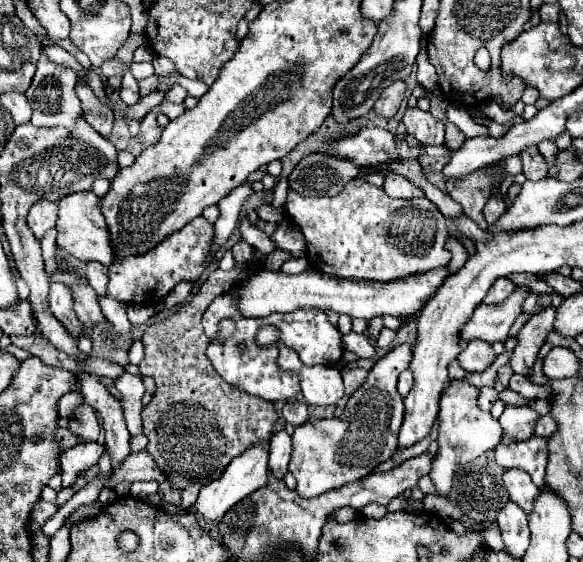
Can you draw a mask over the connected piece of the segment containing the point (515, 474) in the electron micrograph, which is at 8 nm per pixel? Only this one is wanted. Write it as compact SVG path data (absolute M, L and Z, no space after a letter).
M508 469L504 473L504 485L510 493L510 501L518 503L526 513L530 513L534 507L534 499L540 495L540 489L534 487L530 475L522 469Z

